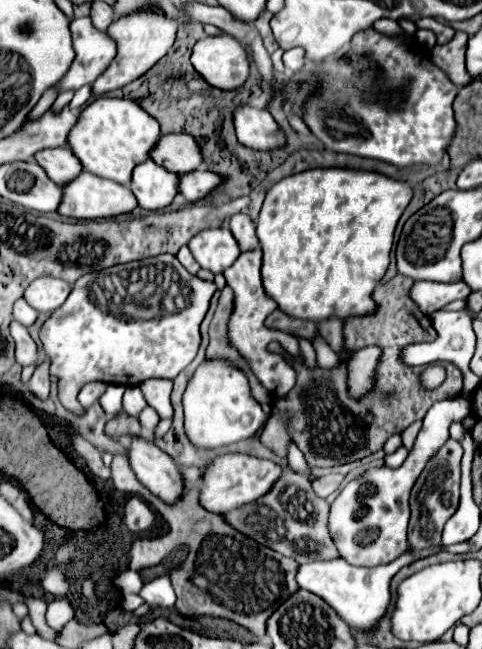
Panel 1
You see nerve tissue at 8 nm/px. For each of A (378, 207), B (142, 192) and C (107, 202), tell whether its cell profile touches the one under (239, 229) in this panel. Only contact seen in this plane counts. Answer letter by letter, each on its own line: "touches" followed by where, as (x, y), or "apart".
A: touches (256, 234)
B: apart
C: apart

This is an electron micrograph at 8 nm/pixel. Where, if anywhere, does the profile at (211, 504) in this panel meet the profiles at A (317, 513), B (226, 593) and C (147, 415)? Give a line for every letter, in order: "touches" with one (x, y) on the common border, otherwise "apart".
A: touches (259, 499)
B: touches (206, 508)
C: apart

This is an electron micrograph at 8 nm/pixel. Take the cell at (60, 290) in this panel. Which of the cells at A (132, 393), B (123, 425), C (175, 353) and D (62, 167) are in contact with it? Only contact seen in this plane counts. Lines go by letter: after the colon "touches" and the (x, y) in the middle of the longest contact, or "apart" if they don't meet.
A: apart
B: apart
C: touches (62, 304)
D: apart

